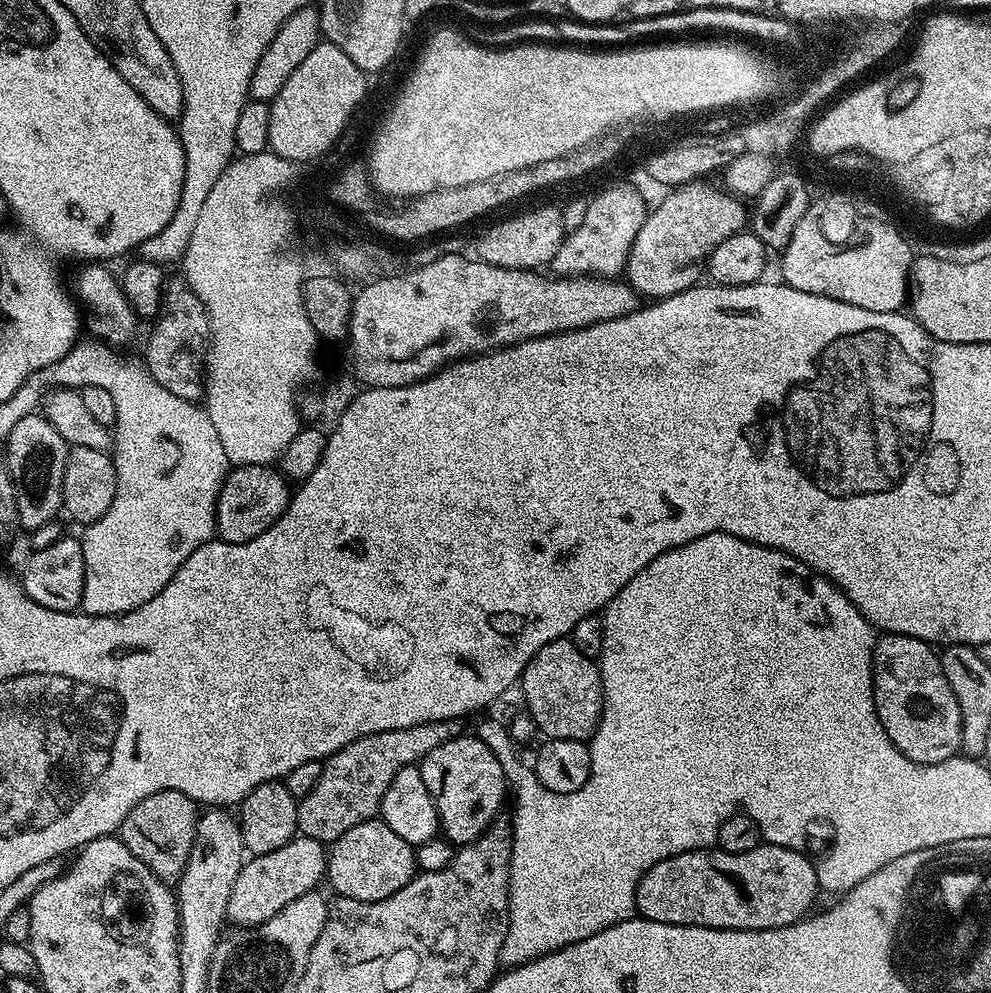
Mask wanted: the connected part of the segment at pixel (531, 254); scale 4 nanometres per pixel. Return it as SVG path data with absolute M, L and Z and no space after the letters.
M559 207L532 208L521 216L512 216L509 220L486 229L476 244L475 255L490 266L540 270L551 265L554 254L558 254L558 246L563 242L565 235Z

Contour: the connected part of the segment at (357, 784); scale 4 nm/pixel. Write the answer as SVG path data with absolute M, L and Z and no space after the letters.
M435 720L418 726L406 726L402 730L386 730L378 734L370 734L350 742L342 750L335 752L323 761L324 769L310 794L299 797L296 810L296 826L301 837L313 842L331 842L338 839L346 830L358 826L362 822L373 819L380 811L380 800L386 794L390 782L394 782L394 774L398 770L419 765L420 761L434 750L434 746L442 746L442 742L452 740L461 735L460 720Z

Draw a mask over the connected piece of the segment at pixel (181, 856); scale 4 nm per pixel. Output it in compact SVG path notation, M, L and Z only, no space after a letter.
M158 790L150 798L142 798L120 823L118 838L160 880L179 881L186 870L188 855L196 837L198 805L178 790Z

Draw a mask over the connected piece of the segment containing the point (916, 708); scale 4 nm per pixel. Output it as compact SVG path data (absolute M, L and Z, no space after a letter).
M893 632L881 635L872 655L872 689L884 696L877 704L896 708L896 712L944 712L944 716L883 716L882 724L892 724L892 728L896 724L928 724L928 728L932 724L956 724L956 716L948 716L948 712L960 712L958 698L942 674L937 649L925 640Z

